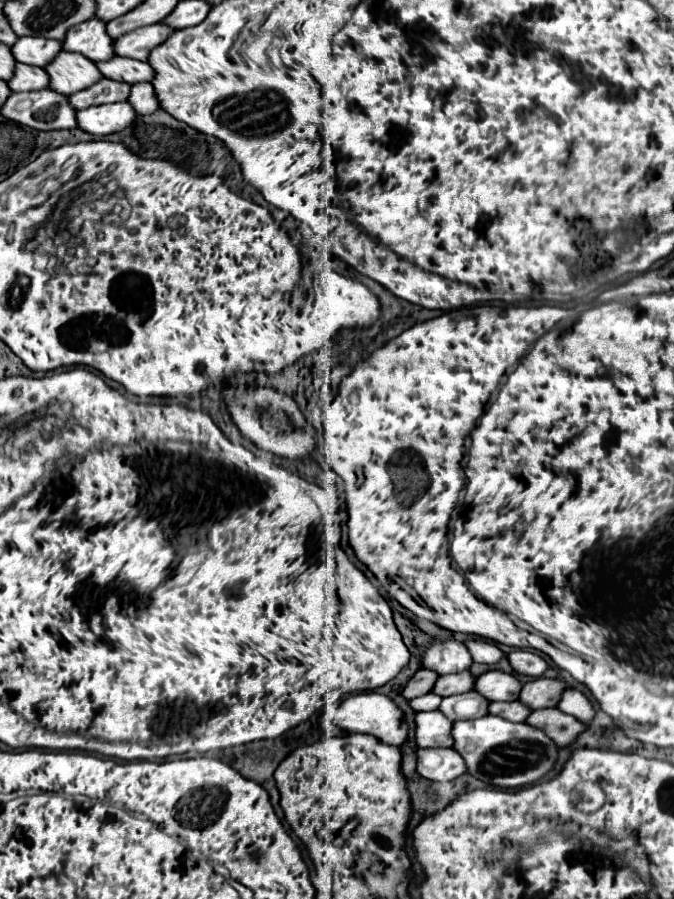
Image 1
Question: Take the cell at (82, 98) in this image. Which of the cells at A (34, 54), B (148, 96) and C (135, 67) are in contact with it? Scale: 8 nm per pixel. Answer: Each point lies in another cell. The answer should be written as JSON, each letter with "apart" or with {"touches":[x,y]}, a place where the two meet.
{"A":"apart","B":{"touches":[129,92]},"C":{"touches":[117,79]}}

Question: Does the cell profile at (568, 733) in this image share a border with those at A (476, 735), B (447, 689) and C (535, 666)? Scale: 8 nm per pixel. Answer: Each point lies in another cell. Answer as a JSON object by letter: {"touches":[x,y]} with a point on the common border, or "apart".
{"A":{"touches":[545,732]},"B":"apart","C":"apart"}

